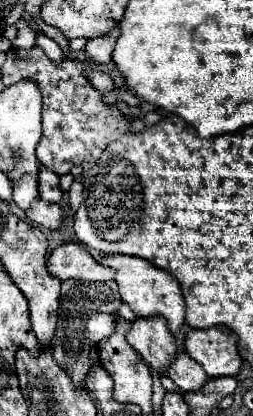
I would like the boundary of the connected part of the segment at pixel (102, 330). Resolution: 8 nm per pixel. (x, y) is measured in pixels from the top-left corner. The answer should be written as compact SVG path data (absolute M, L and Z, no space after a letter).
M96 313L88 319L88 331L90 331L92 343L98 343L100 339L108 337L108 333L112 333L112 329L114 329L114 315Z

